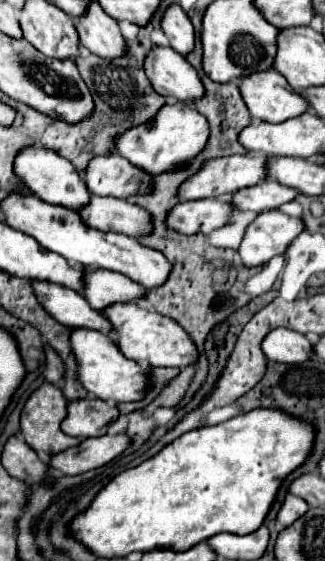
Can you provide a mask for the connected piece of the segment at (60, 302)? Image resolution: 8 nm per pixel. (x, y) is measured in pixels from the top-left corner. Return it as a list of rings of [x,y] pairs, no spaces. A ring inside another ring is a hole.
[[[30,281],[34,287],[36,299],[42,303],[44,311],[54,317],[58,323],[66,327],[84,327],[84,329],[96,329],[96,331],[110,331],[108,319],[98,315],[88,301],[78,295],[78,291],[70,291],[68,287],[58,287],[58,283],[42,283],[42,281]]]

